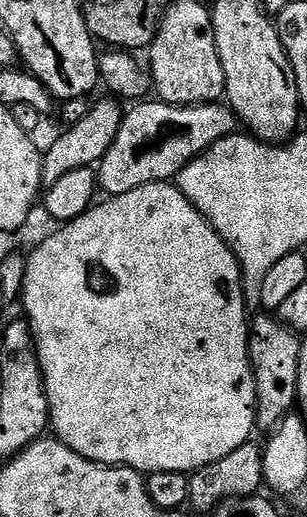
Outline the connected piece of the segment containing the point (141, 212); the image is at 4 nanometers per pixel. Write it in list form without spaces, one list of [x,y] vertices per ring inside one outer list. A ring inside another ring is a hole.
[[[176,184],[144,185],[103,201],[79,215],[79,219],[66,221],[57,227],[33,254],[28,254],[25,263],[25,282],[19,301],[25,304],[23,317],[33,332],[49,400],[51,429],[57,432],[54,433],[56,440],[97,465],[136,469],[142,475],[155,471],[179,471],[192,475],[223,459],[223,455],[231,455],[231,451],[250,444],[252,437],[249,436],[255,433],[257,396],[253,368],[249,362],[251,321],[245,306],[240,263],[211,222],[184,197]]]

